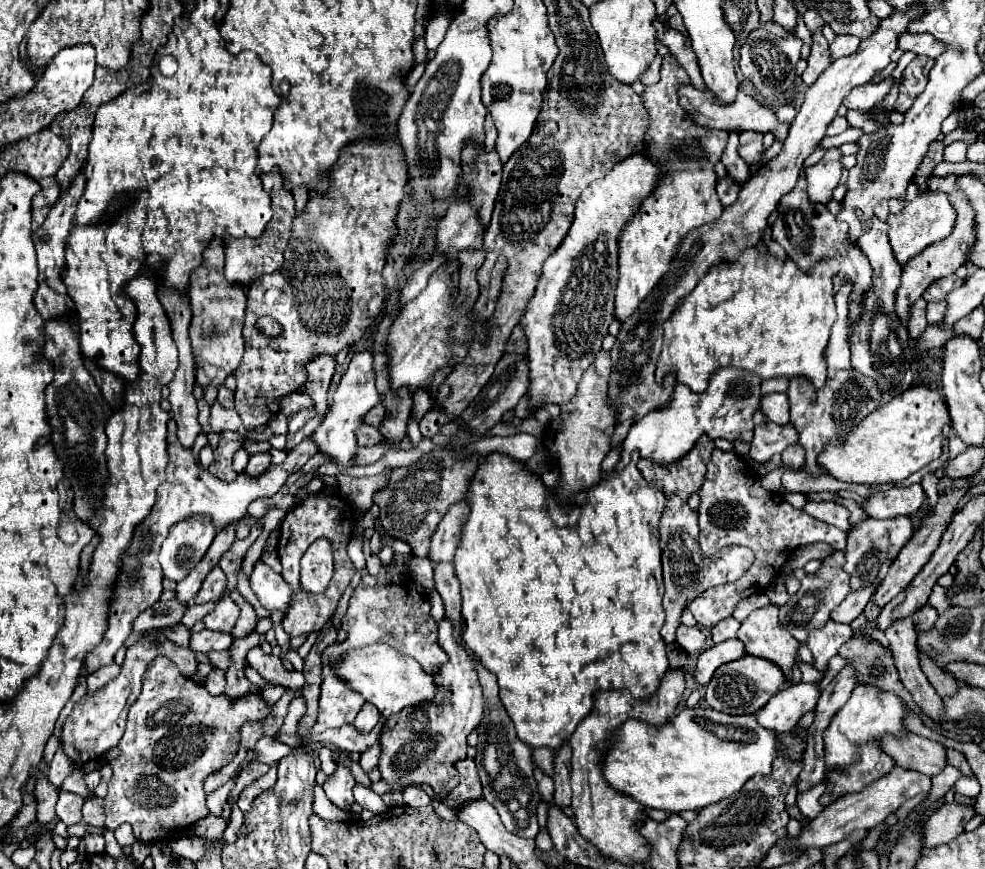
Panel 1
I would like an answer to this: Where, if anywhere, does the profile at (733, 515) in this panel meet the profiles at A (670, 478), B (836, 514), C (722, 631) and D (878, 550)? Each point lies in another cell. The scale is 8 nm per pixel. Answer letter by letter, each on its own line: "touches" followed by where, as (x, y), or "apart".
A: touches (706, 471)
B: touches (824, 522)
C: touches (720, 620)
D: touches (846, 541)

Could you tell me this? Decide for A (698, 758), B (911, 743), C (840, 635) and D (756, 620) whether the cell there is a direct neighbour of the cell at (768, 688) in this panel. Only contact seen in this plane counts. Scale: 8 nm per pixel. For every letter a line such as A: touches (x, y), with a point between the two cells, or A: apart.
A: touches (727, 712)
B: apart
C: apart
D: touches (769, 660)

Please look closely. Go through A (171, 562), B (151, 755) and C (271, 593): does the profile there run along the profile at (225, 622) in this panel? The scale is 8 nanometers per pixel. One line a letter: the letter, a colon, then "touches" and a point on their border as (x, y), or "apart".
A: apart
B: apart
C: apart

